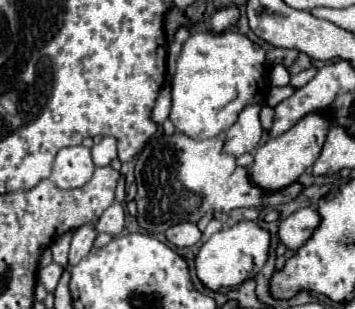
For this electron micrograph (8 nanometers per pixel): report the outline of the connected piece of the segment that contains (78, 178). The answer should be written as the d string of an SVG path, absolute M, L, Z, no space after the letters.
M67 146L67 148L61 148L55 158L51 180L59 188L79 188L89 182L89 178L93 176L93 170L95 170L95 164L89 148Z

